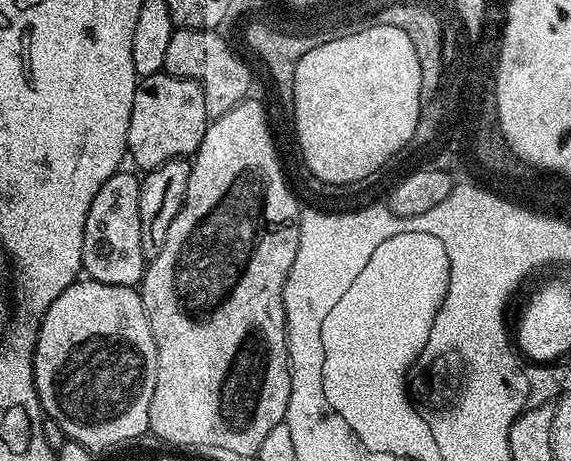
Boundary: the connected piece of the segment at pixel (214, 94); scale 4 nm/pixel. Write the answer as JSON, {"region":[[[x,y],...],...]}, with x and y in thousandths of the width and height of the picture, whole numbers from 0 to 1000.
{"region":[[[310,59],[299,72],[299,91],[292,95],[292,132],[287,161],[320,167],[342,176],[356,193],[363,219],[363,245],[368,260],[391,254],[405,226],[413,223],[429,200],[431,158],[424,134],[410,124],[410,104],[378,65],[357,67],[333,59]]]}

